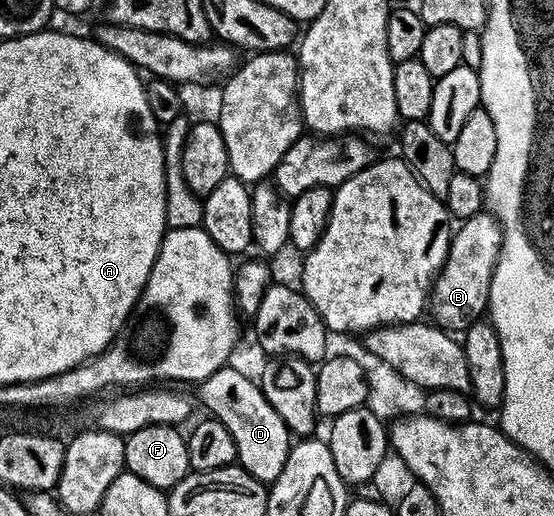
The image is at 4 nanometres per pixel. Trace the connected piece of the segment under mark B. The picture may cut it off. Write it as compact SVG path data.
M491 213L475 214L463 219L455 227L452 243L448 246L448 258L436 275L436 281L433 282L430 291L431 321L441 330L449 332L468 330L487 311L490 284L500 255L501 244L500 224Z

